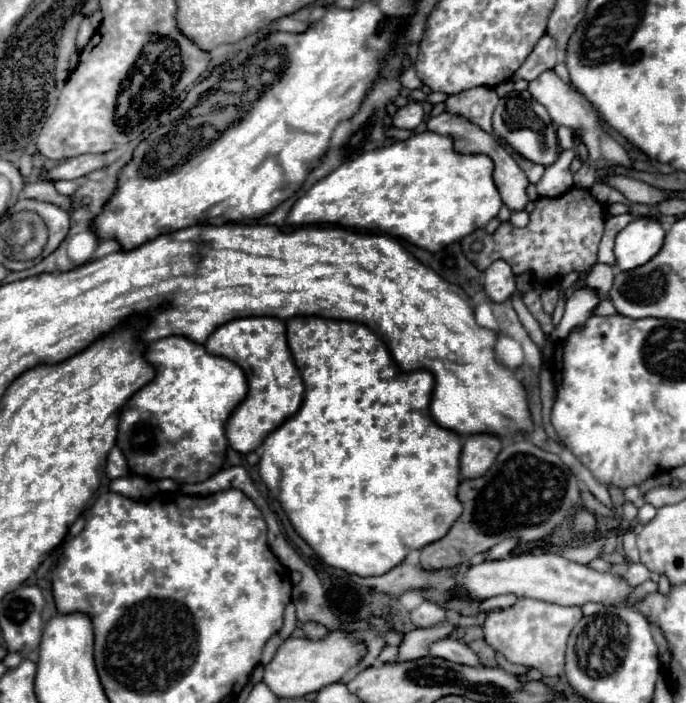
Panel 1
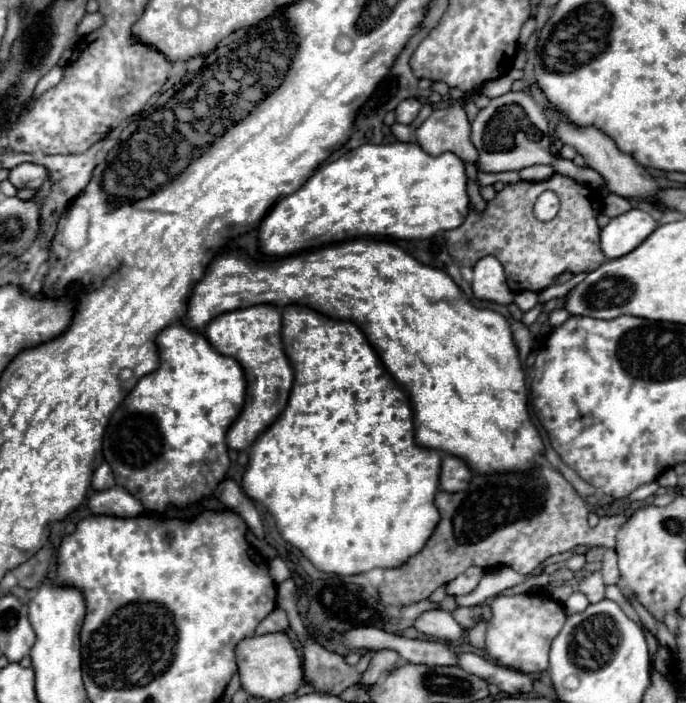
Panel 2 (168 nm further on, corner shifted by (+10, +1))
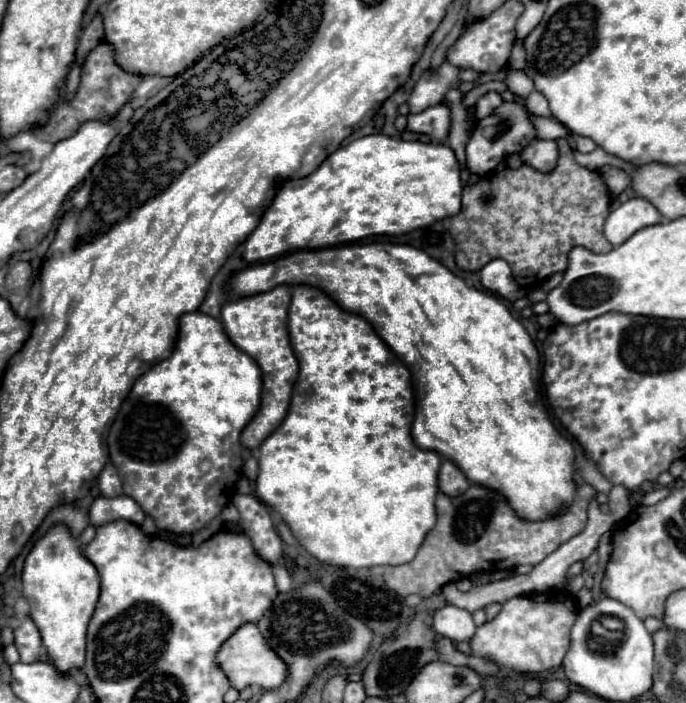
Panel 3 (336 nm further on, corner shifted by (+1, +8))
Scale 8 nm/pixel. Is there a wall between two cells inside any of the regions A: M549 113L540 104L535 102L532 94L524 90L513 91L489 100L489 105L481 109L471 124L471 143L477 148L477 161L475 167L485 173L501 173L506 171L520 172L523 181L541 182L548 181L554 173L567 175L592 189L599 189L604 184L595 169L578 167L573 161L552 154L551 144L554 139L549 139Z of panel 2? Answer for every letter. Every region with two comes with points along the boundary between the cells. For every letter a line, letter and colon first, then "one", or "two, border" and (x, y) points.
A: two, border (519, 171), (531, 164), (549, 163), (556, 172)

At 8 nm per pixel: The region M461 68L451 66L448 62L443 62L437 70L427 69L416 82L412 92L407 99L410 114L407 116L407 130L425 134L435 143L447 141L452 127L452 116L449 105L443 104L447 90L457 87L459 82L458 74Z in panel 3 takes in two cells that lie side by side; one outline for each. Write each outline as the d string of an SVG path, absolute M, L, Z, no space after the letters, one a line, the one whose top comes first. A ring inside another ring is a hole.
M445 61L435 71L427 69L416 82L407 99L410 114L418 114L443 103L447 90L457 87L460 70L461 68L451 66Z
M443 103L418 114L409 114L407 119L407 130L420 135L428 134L435 143L446 142L452 127L450 107Z

